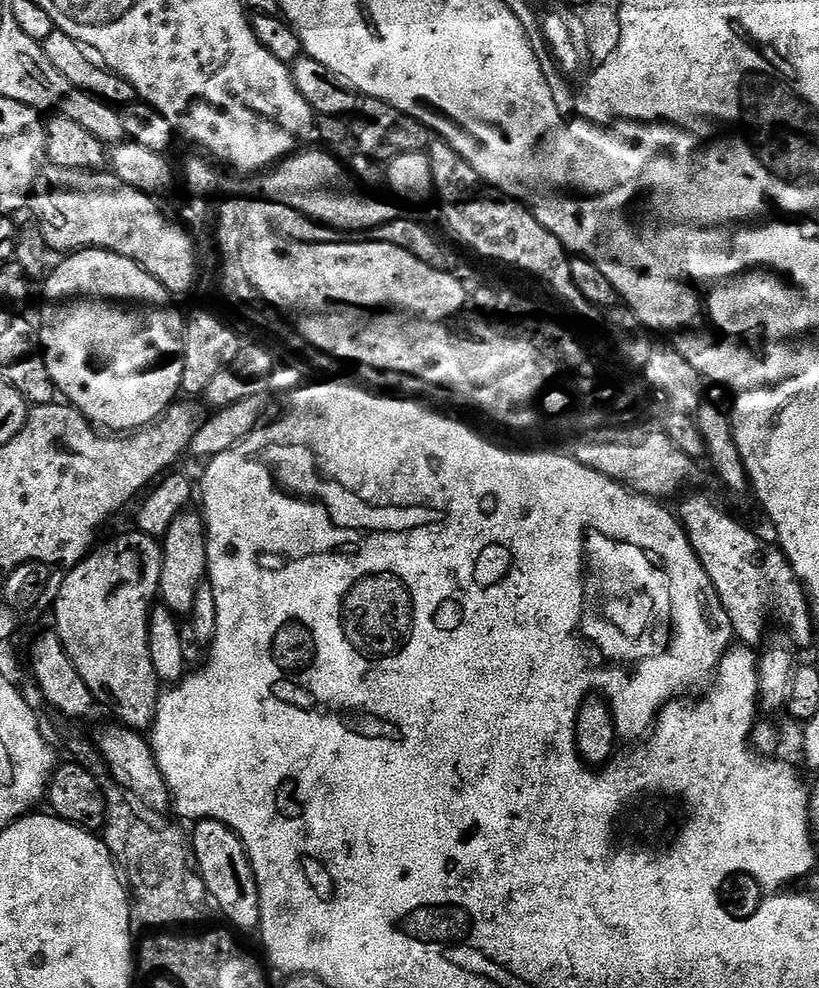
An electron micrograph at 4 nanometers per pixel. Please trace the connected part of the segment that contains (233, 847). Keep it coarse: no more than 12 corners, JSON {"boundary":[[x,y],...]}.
{"boundary":[[221,820],[190,839],[215,907],[255,933],[260,891],[244,844]]}

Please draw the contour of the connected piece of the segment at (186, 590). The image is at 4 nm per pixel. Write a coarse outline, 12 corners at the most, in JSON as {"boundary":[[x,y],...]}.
{"boundary":[[185,510],[162,537],[159,599],[191,617],[208,580],[208,528]]}

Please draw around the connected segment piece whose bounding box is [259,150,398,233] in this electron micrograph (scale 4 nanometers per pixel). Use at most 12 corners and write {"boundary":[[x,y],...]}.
{"boundary":[[300,150],[259,177],[259,195],[319,224],[365,232],[395,206],[334,157]]}

